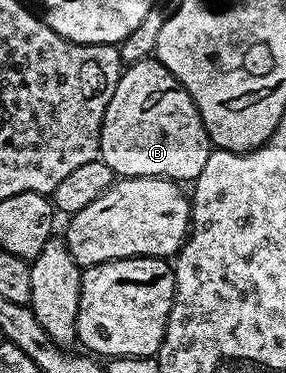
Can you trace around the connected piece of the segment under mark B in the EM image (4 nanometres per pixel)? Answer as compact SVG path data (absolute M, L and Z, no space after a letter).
M150 57L138 63L128 64L122 70L119 81L115 85L115 93L111 93L111 101L107 101L107 109L101 126L101 162L109 166L114 176L127 179L139 177L159 177L174 181L192 181L199 177L203 165L207 161L211 144L209 134L201 120L192 97L181 82L164 67L156 57Z

